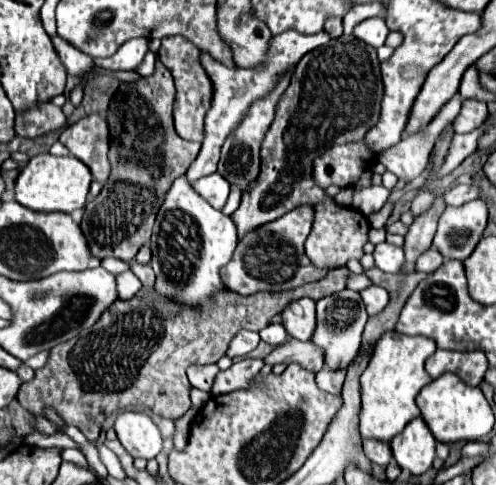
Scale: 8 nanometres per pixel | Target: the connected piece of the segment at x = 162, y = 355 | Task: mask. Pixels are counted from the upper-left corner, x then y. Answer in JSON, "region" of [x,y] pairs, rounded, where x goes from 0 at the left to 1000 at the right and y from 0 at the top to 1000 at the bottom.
{"region":[[[692,548],[692,553],[663,561],[643,581],[615,586],[615,590],[603,590],[603,594],[591,594],[579,602],[518,602],[506,610],[486,610],[466,598],[446,598],[442,606],[433,606],[425,614],[421,627],[413,627],[405,635],[365,631],[361,623],[349,623],[349,614],[325,614],[325,606],[317,606],[308,594],[288,594],[276,602],[276,610],[268,610],[260,619],[236,614],[236,623],[228,623],[228,631],[220,631],[220,639],[212,639],[212,647],[204,647],[204,656],[196,660],[196,672],[188,672],[188,680],[167,680],[163,689],[155,689],[155,697],[143,697],[139,705],[127,705],[127,709],[103,718],[91,755],[71,763],[71,779],[42,796],[42,804],[34,808],[34,825],[42,829],[42,837],[50,845],[58,845],[71,858],[83,858],[83,845],[91,837],[111,841],[119,849],[119,858],[139,878],[155,878],[175,899],[179,911],[192,911],[200,903],[204,874],[212,870],[216,849],[228,854],[228,845],[244,845],[256,837],[284,833],[329,862],[357,866],[385,841],[385,821],[381,821],[385,792],[373,771],[373,763],[385,751],[438,746],[446,734],[454,734],[462,701],[486,676],[522,685],[526,676],[534,676],[542,668],[542,660],[550,652],[567,647],[567,639],[587,619],[603,619],[611,610],[623,610],[627,619],[647,619],[655,610],[688,602],[696,594],[700,565],[704,565],[704,557]]]}

